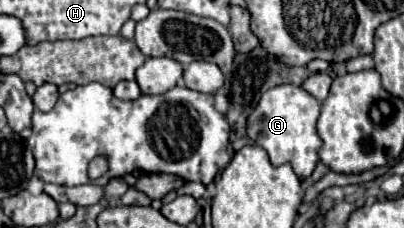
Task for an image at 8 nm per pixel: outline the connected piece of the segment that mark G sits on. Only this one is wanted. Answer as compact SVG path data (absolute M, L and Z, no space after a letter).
M297 85L271 87L261 95L257 107L247 117L247 135L251 141L255 141L269 153L269 159L275 167L289 163L299 177L309 177L319 161L317 151L323 143L315 129L319 109L321 103L315 97L311 97L303 87Z

